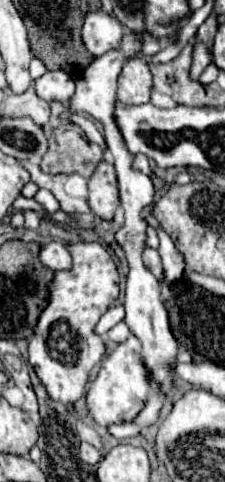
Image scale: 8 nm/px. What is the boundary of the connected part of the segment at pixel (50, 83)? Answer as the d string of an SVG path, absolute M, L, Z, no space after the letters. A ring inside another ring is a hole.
M47 72L33 82L37 94L49 102L67 104L75 92L75 80L65 72Z

